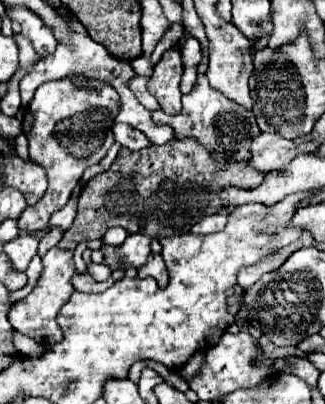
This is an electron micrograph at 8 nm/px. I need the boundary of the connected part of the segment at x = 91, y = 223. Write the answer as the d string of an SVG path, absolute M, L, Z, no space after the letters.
M193 137L173 139L165 145L151 145L147 149L139 149L139 151L121 149L115 165L111 165L109 171L95 175L83 187L81 197L79 197L77 217L75 217L73 225L65 231L63 239L59 241L59 247L75 249L79 241L101 239L103 233L113 225L123 227L127 233L143 233L143 235L149 235L149 237L161 235L163 229L165 229L165 235L187 233L203 217L209 217L209 215L215 215L215 213L223 211L223 205L221 205L221 199L219 199L219 193L223 189L227 189L227 187L255 189L265 179L265 175L267 173L261 173L261 171L253 169L245 161L229 161L225 169L219 169L211 151L207 151L207 147L201 145L199 141L195 141Z

